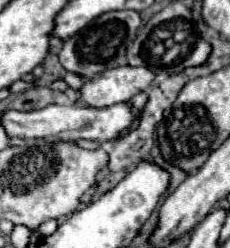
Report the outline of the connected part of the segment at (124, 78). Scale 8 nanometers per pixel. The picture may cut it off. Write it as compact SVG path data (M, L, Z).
M116 66L94 74L80 88L78 104L86 108L108 108L120 102L128 102L138 92L144 92L154 74L148 68Z

